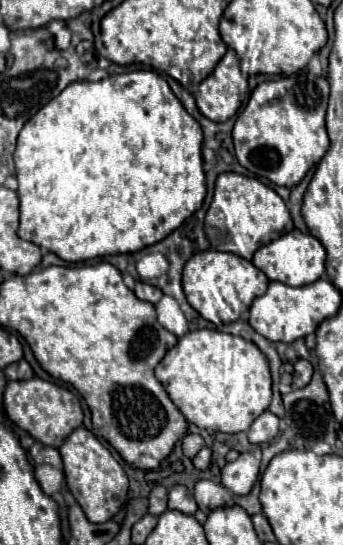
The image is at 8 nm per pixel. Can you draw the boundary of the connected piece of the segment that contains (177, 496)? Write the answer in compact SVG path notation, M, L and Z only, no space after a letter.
M184 486L170 488L170 492L168 492L168 508L178 510L178 512L188 514L188 516L194 516L194 512L198 510L194 496Z

